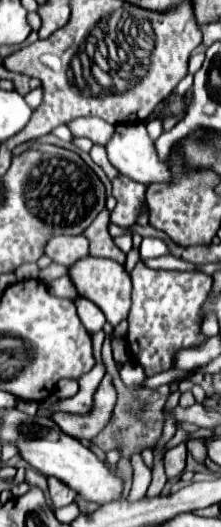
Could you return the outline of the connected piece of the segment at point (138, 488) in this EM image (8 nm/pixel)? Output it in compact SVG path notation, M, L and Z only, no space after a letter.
M140 453L132 455L132 469L134 469L134 481L132 481L128 501L140 501L146 495L146 489L150 485L150 469L144 465Z

